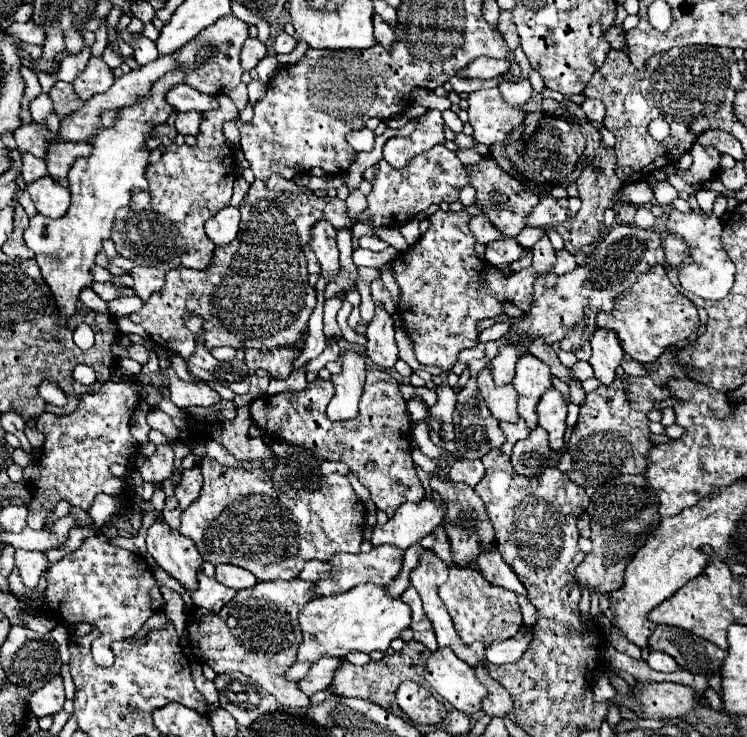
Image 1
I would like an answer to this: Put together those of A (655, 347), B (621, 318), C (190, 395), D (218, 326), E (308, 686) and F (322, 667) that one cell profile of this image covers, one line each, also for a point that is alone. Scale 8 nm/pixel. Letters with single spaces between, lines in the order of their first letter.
A B
C
D
E F

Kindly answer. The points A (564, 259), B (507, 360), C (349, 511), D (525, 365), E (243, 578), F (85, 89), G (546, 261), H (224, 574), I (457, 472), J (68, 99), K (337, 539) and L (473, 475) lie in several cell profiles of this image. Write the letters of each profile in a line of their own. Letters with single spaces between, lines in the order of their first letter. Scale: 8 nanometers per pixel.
A
B
C K
D
E H
F
G
I L
J

